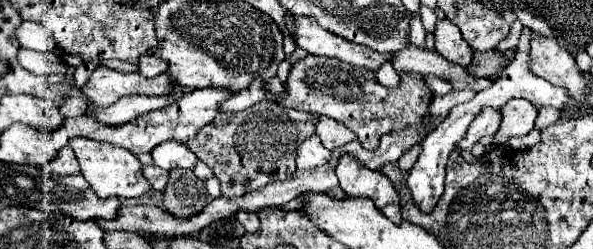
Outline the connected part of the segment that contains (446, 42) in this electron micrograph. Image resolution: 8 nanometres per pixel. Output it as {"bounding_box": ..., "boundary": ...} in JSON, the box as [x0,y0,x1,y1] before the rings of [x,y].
{"bounding_box":[434,19,472,67],"boundary":[[[442,19],[442,21],[436,23],[434,41],[436,41],[436,51],[444,59],[458,63],[462,67],[466,67],[472,61],[472,49],[464,43],[460,29],[452,21]]]}

